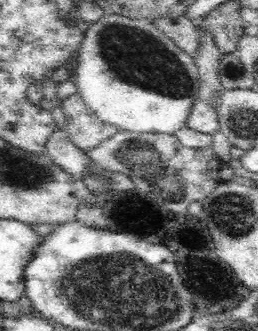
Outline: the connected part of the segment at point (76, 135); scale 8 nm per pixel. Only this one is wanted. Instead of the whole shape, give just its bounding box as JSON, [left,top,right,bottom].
[59,92,118,151]

